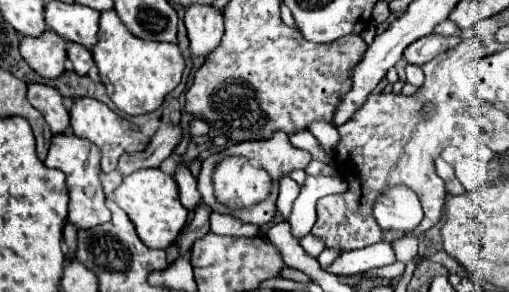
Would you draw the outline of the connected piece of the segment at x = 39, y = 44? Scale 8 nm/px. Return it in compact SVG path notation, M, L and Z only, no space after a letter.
M44 30L40 36L22 36L20 54L44 78L56 78L66 70L66 40L52 30Z

